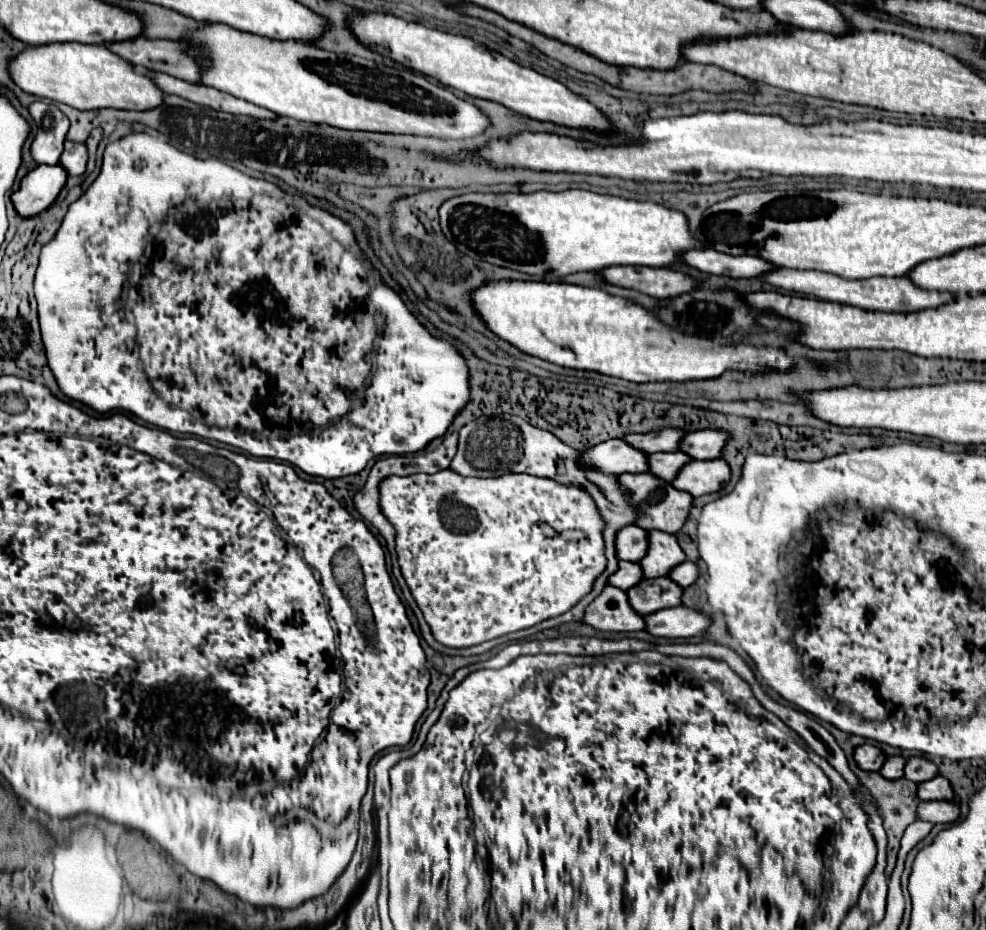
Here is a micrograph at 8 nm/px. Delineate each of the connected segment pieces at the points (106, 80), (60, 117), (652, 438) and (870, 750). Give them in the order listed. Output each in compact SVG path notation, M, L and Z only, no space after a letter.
M62 42L26 48L10 62L10 74L24 92L68 104L76 110L152 110L164 102L164 92L158 90L148 74L136 72L134 64L114 56L106 46Z
M42 100L32 102L28 110L38 126L36 140L32 142L34 160L38 164L58 164L60 154L64 150L66 132L70 128L70 120L60 112L56 104L46 104Z
M666 428L658 432L646 432L646 434L626 434L622 440L636 450L642 450L644 454L654 454L654 452L674 452L678 450L678 442L684 436L682 430Z
M862 744L854 750L854 760L856 764L866 770L866 772L878 772L886 760L884 752L872 744Z

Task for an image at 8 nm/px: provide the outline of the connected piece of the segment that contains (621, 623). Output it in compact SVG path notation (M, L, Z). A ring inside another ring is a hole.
M606 586L588 604L582 622L602 632L636 632L644 628L644 620L628 604L626 592L614 586Z

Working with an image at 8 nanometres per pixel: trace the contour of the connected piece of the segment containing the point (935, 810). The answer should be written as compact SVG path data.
M920 802L918 804L918 820L926 820L932 824L948 824L958 818L960 810L952 802Z

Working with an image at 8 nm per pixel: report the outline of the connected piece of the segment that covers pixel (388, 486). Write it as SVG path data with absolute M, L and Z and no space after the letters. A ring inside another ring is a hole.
M442 470L432 476L390 476L382 482L380 490L382 512L396 528L395 549L402 576L406 584L414 586L414 600L422 608L434 638L444 646L476 646L560 616L592 590L592 582L606 568L602 546L604 522L594 500L578 486L562 486L554 480L528 474L462 478L452 470ZM460 506L470 510L470 514L460 510ZM544 524L550 526L552 536L546 536ZM424 600L438 600L440 608Z

